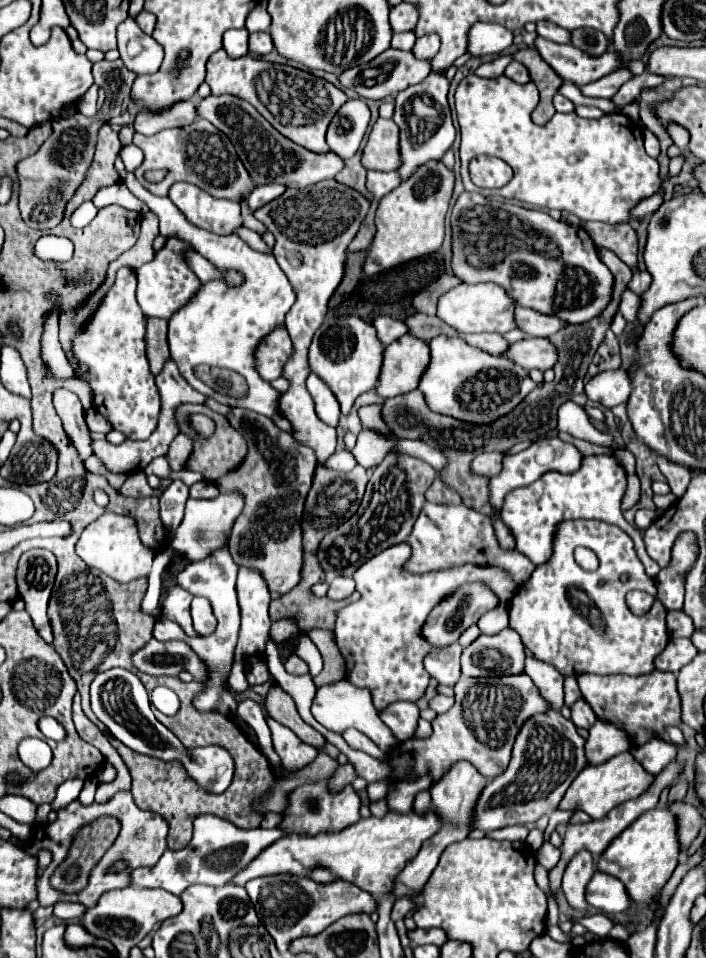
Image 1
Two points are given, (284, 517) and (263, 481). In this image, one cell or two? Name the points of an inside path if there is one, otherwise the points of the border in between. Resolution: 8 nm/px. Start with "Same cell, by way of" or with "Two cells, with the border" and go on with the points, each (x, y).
Same cell, by way of (279, 503)

